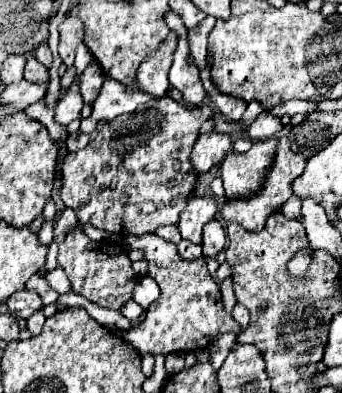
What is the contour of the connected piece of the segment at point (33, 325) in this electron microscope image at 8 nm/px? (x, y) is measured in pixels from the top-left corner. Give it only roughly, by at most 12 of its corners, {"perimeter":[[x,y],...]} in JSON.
{"perimeter":[[42,311],[28,319],[28,329],[32,335],[42,331],[46,321]]}

